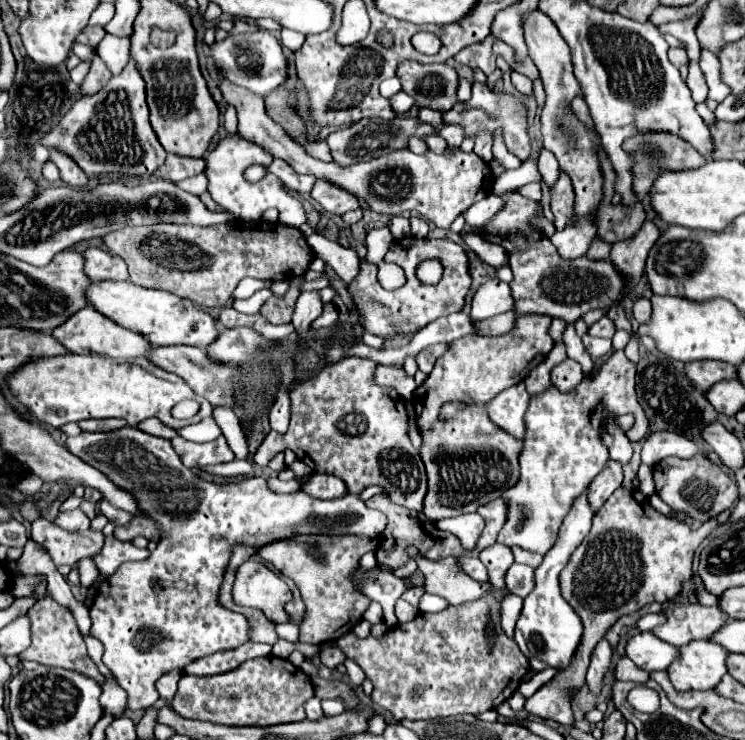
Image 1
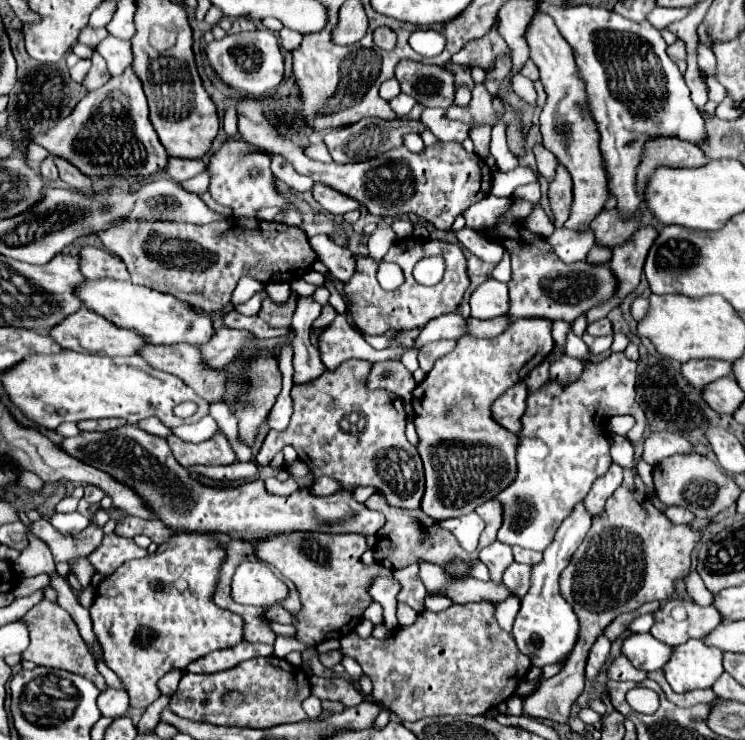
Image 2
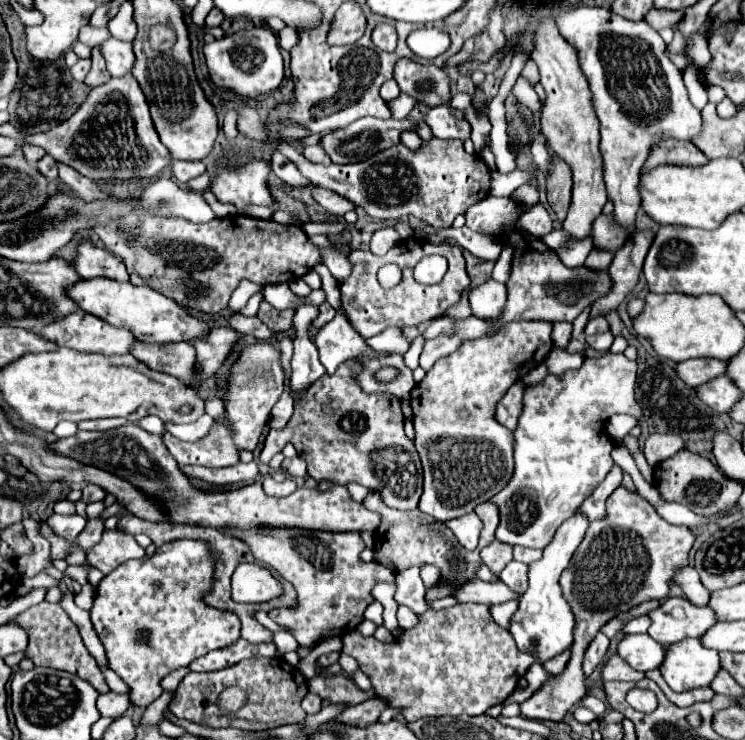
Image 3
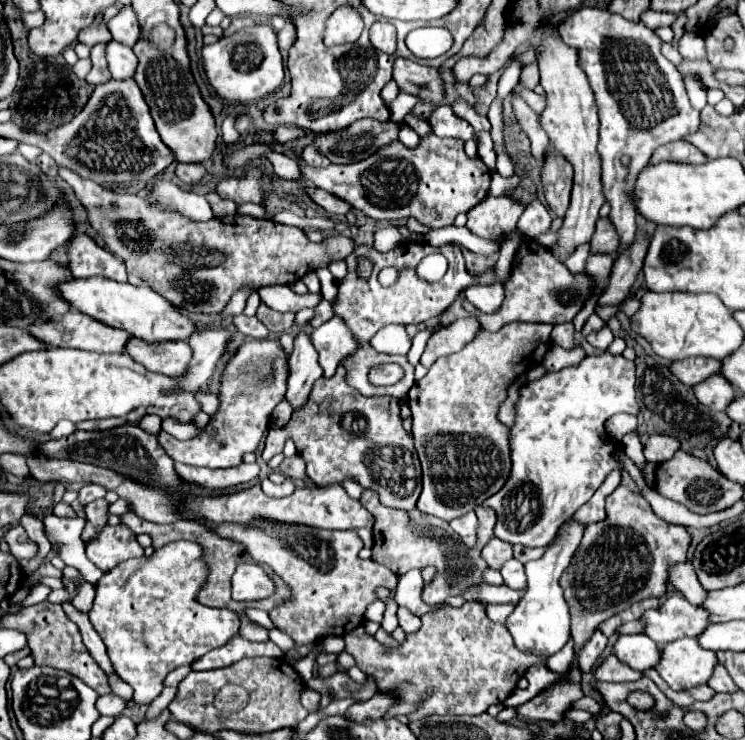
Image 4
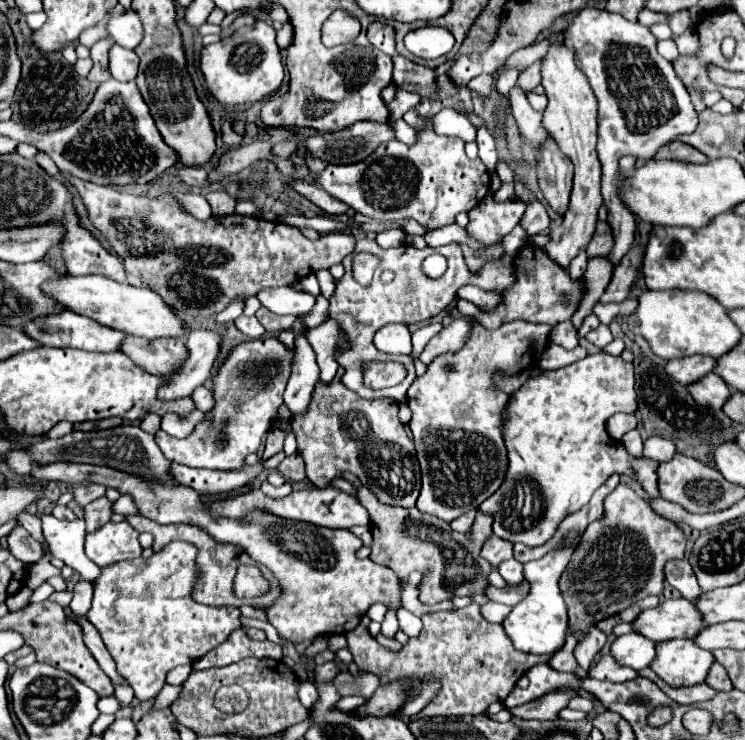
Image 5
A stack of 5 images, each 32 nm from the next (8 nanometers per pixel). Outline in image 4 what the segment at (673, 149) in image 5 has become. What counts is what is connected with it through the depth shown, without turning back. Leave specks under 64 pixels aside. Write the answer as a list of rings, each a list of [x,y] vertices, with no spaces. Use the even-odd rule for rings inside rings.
[[[678,140],[678,142],[668,142],[658,146],[658,150],[652,154],[648,164],[658,164],[658,162],[680,162],[680,164],[706,164],[708,158],[690,142]]]

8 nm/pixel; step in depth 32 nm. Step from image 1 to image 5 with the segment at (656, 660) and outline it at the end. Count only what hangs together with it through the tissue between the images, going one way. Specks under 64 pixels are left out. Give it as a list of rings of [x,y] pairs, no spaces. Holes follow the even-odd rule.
[[[634,632],[634,634],[618,636],[616,642],[612,644],[610,652],[624,666],[630,666],[634,670],[642,670],[642,668],[648,668],[654,662],[656,642]]]

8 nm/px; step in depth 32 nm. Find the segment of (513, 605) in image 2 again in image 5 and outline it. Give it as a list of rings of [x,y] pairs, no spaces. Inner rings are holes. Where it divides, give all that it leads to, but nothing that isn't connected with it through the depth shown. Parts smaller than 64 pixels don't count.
[[[484,604],[482,606],[482,614],[486,614],[486,618],[490,622],[504,622],[504,618],[510,614],[510,606],[502,606],[502,604]]]

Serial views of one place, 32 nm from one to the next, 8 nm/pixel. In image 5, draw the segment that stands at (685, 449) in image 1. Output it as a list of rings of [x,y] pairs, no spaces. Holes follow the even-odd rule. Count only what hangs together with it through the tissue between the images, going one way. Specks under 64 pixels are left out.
[[[652,436],[644,442],[644,456],[654,460],[654,462],[666,462],[668,458],[672,458],[676,454],[676,444],[672,440],[660,438],[660,436]]]

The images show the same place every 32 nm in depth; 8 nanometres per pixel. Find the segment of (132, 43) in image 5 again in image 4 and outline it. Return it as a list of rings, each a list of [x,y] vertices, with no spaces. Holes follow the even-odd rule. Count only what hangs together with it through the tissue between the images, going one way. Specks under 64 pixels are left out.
[[[122,6],[122,10],[106,24],[112,38],[122,42],[122,44],[136,44],[138,36],[140,36],[140,24],[136,20],[136,14],[132,10],[132,6]]]

